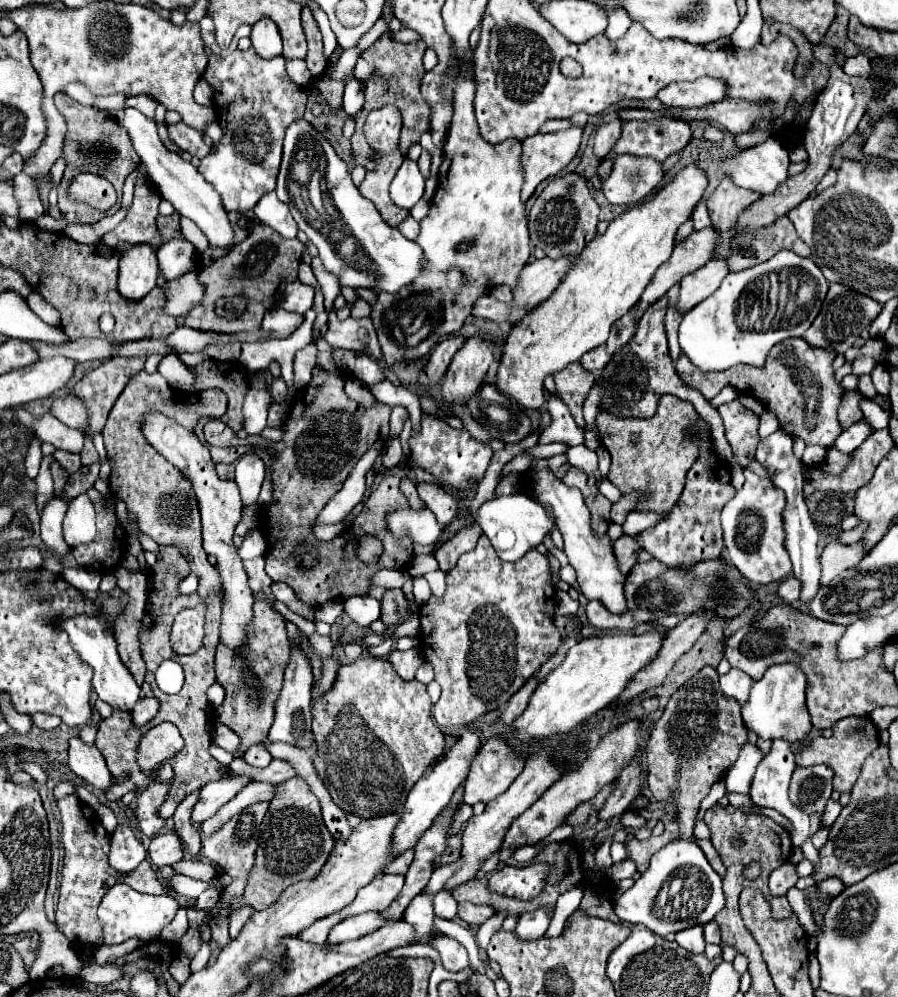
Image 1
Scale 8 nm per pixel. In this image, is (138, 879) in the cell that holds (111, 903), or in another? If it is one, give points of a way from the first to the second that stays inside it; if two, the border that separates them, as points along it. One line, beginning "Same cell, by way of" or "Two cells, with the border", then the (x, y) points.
Two cells, with the border (101, 945), (103, 934), (97, 909), (104, 894), (114, 884), (124, 883), (138, 892), (156, 896), (174, 895)

